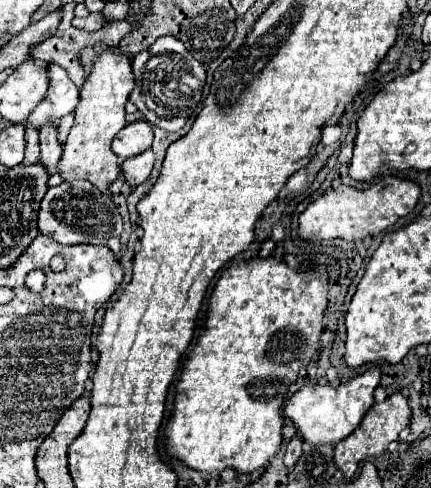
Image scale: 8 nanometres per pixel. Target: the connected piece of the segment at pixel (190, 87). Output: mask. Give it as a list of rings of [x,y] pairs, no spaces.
[[[162,36],[148,50],[132,58],[132,70],[136,78],[136,88],[132,90],[130,100],[142,112],[144,120],[162,130],[178,132],[200,102],[202,88],[206,84],[204,66],[194,60],[192,54],[188,54],[178,38]]]

